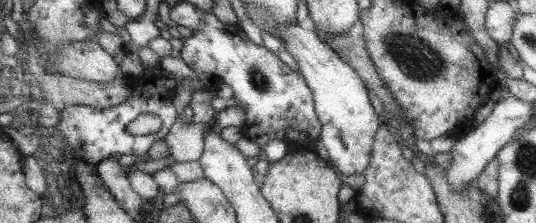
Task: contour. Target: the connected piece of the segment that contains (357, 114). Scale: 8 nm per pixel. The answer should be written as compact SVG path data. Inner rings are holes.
M297 23L289 27L280 27L273 37L277 37L283 43L283 49L293 57L296 61L297 69L307 82L308 88L311 90L312 100L315 105L316 116L321 121L319 139L327 150L327 157L331 161L333 168L341 173L341 176L349 176L353 174L362 174L369 166L372 160L372 144L374 136L379 127L379 117L375 115L367 91L363 87L363 83L359 81L360 76L347 62L339 59L337 54L323 41L317 39L315 31L303 30Z

